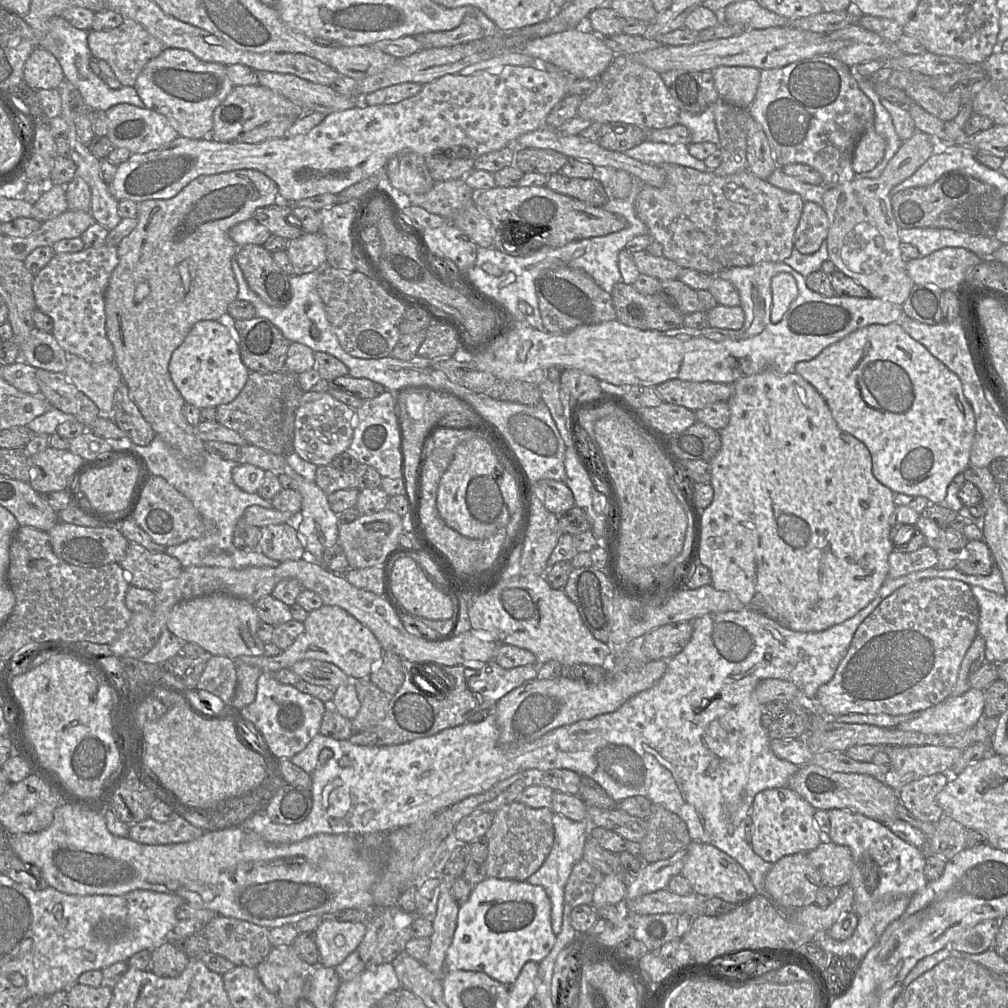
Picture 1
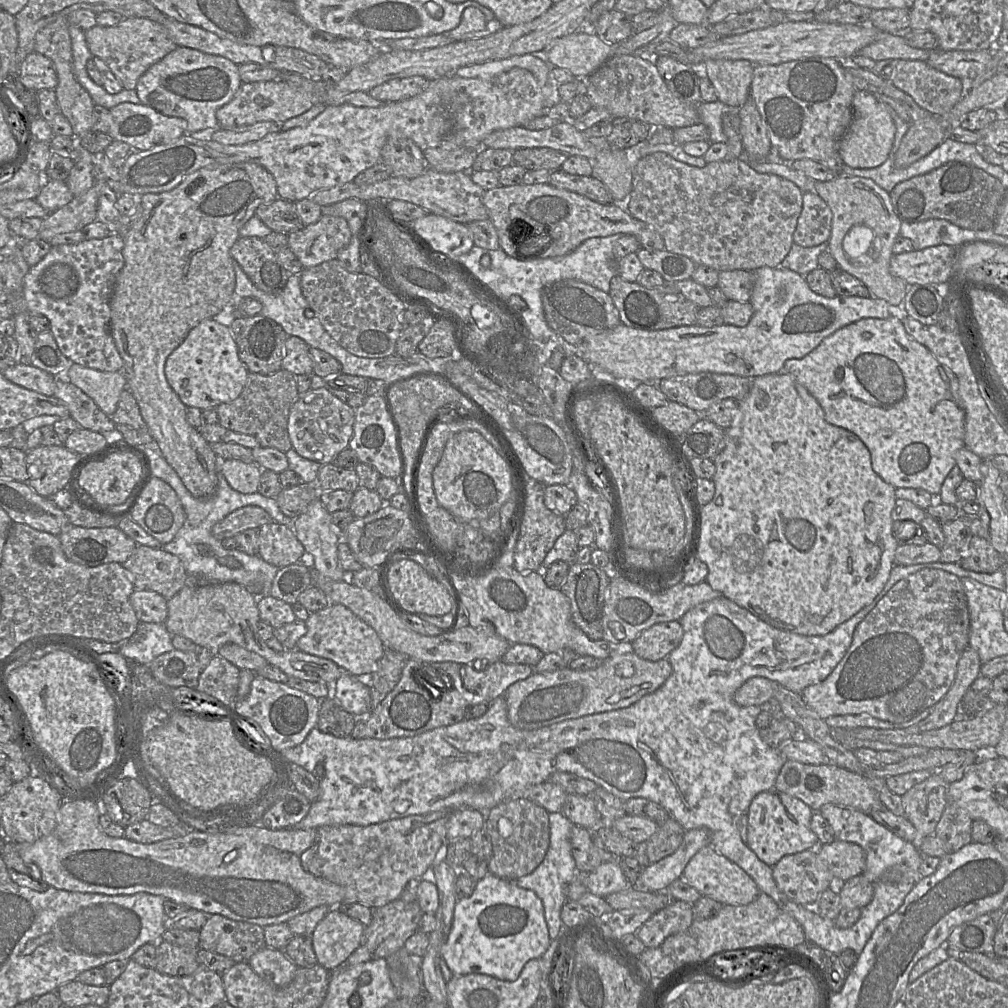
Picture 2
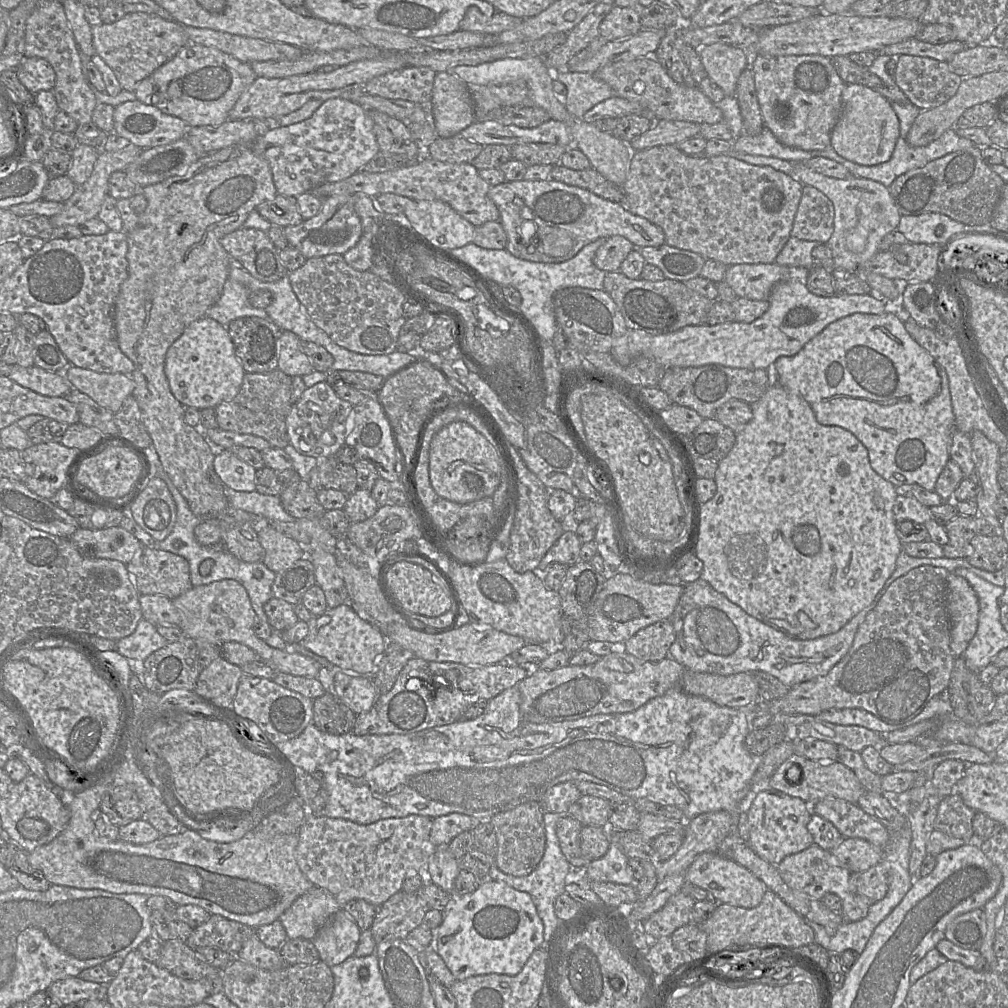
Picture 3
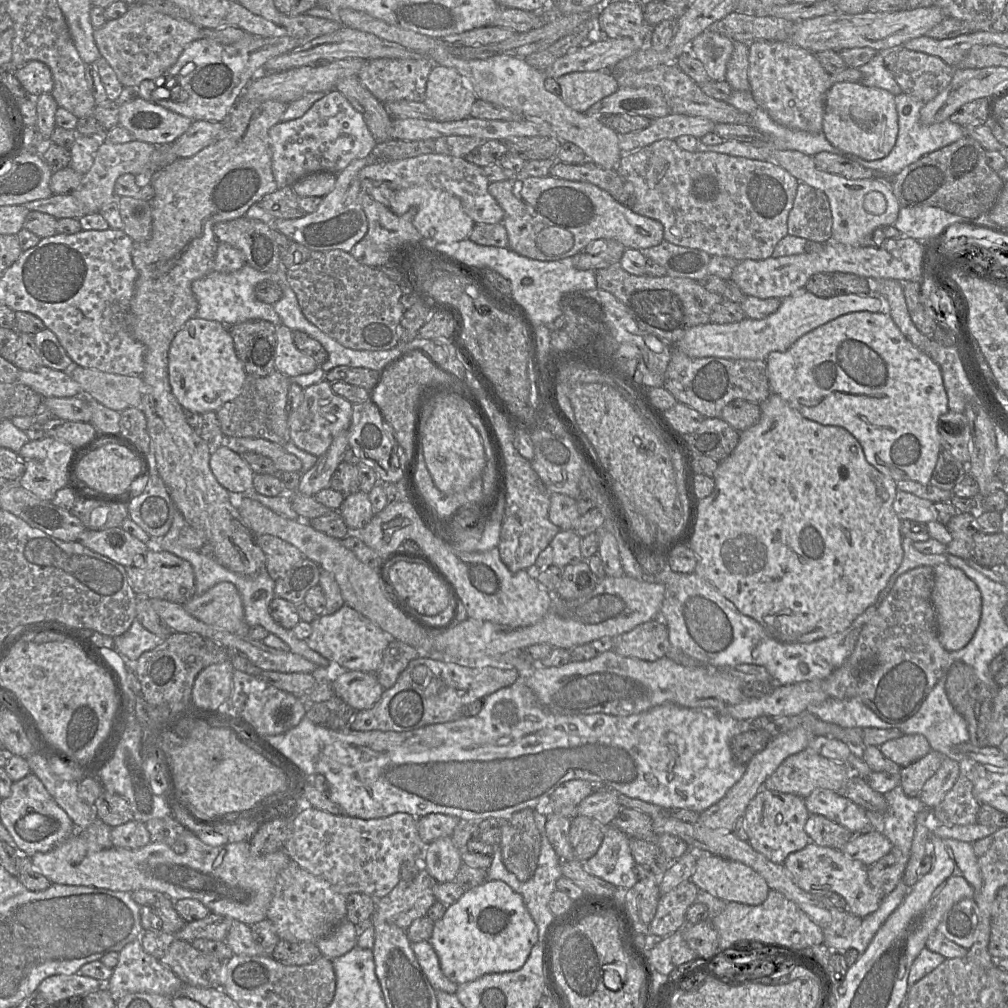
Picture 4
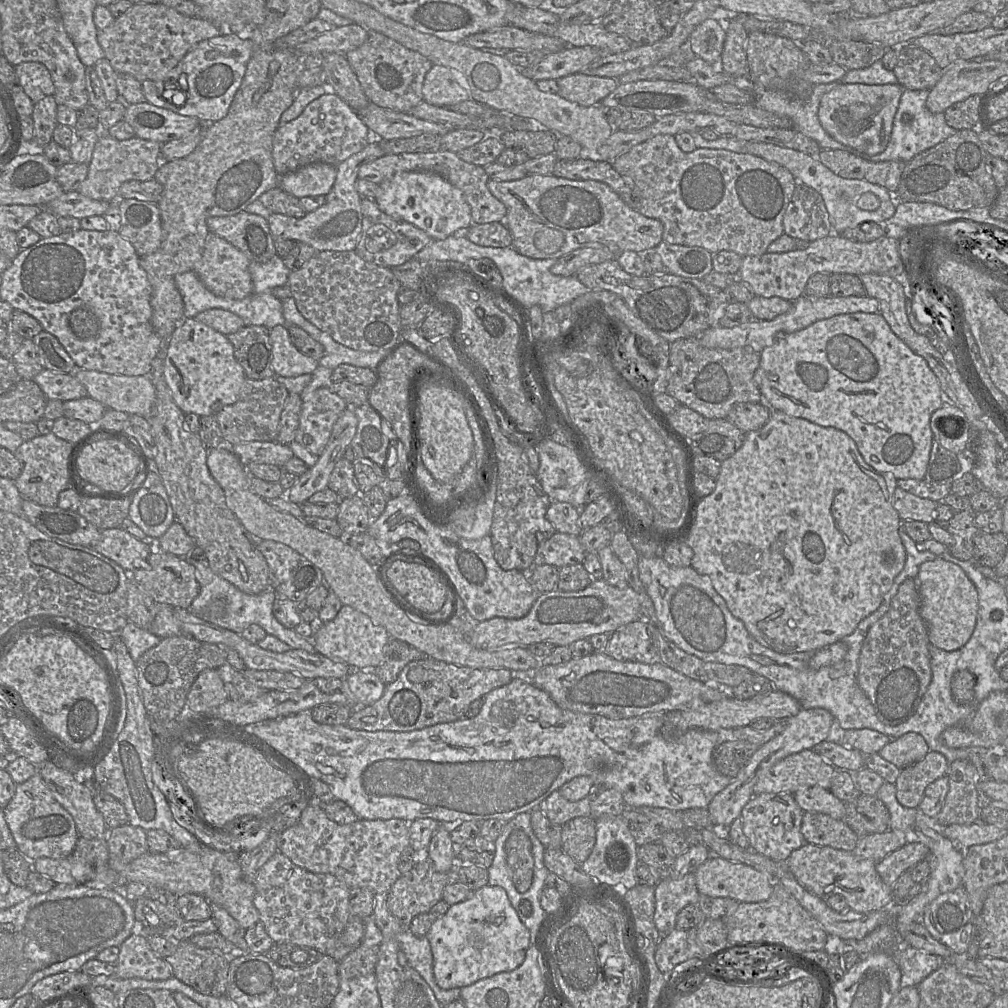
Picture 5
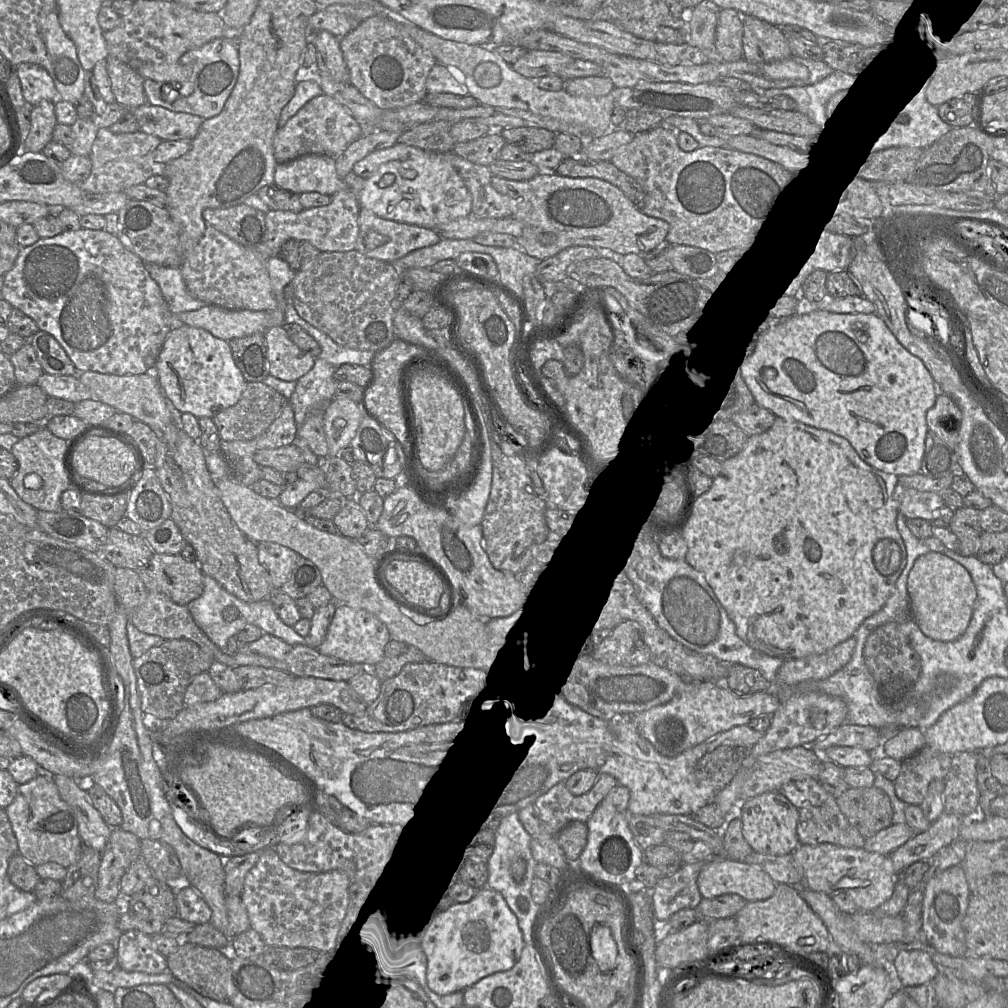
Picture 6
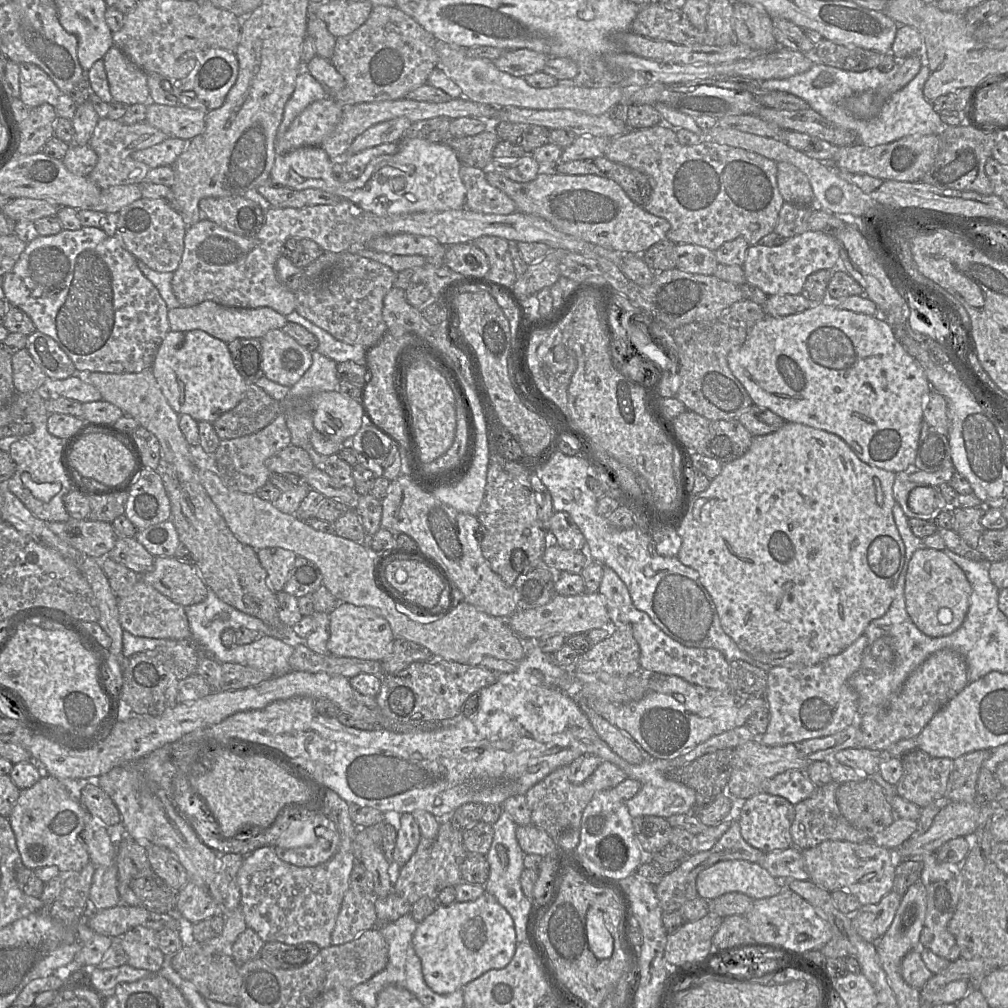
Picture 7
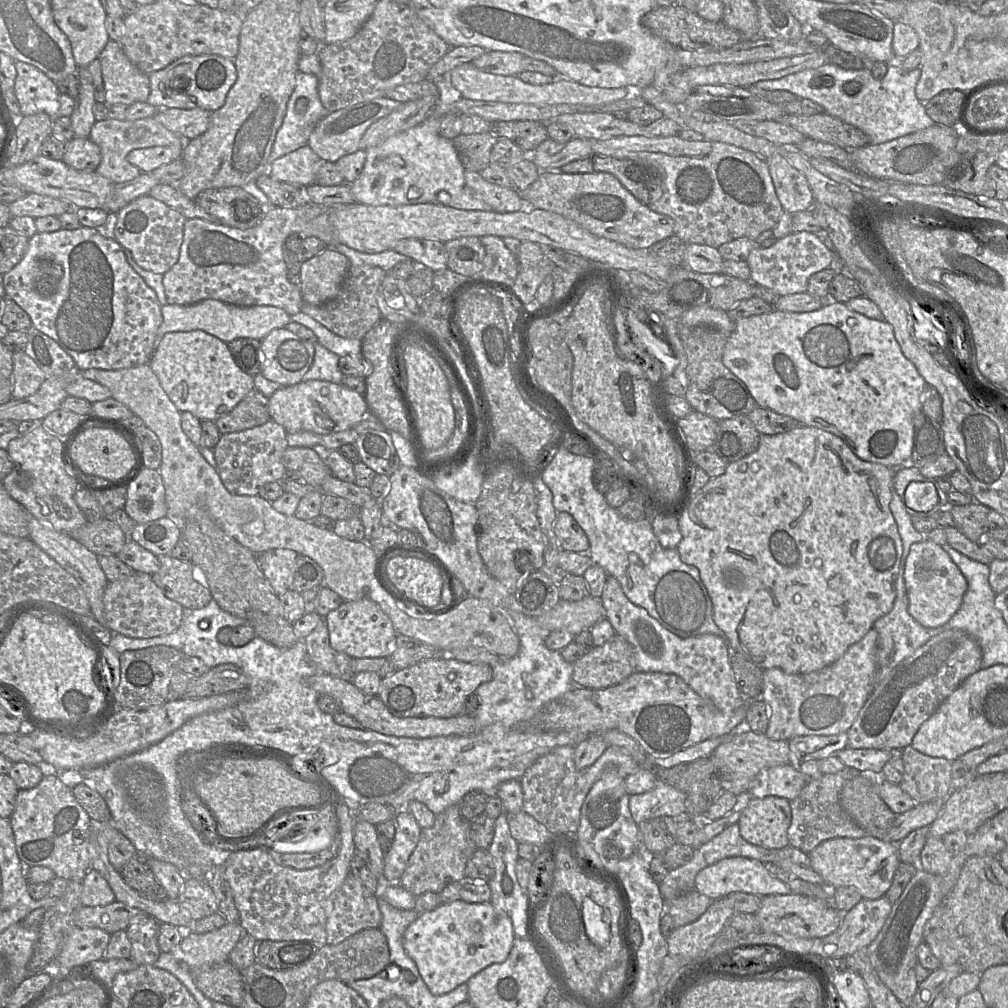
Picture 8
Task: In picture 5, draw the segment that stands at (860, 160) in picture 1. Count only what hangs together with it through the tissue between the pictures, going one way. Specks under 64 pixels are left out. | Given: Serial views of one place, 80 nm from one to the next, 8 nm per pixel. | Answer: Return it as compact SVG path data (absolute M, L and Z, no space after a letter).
M837 84L820 100L818 118L824 130L837 142L869 156L883 152L890 140L893 121L903 87L900 84Z

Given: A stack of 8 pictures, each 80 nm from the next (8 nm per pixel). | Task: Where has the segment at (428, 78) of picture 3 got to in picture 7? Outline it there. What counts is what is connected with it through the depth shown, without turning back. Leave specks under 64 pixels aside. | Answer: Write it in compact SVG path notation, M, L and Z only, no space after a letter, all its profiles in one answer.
M374 6L372 13L354 32L338 37L330 62L344 77L345 87L333 99L342 105L378 102L406 98L415 88L427 83L431 72L439 67L436 38L416 20L397 7Z

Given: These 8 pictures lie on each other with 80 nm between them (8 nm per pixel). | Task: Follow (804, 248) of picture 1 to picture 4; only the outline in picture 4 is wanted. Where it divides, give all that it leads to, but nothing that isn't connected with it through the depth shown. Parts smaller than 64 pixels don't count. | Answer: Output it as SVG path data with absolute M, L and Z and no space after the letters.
M799 182L787 226L789 235L819 243L830 241L832 214L825 193Z

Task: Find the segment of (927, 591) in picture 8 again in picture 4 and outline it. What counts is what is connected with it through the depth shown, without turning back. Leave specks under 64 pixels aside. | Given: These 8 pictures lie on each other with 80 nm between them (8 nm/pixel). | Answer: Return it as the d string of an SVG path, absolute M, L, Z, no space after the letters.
M938 564L933 567L933 571L931 600L935 610L939 640L948 652L957 651L969 643L977 630L982 611L981 593L977 585L959 568L950 564Z

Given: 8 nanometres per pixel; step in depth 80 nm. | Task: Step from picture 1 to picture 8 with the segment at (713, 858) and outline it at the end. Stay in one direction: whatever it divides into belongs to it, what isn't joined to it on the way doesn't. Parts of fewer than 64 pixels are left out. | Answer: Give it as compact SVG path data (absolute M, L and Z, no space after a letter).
M745 857L724 858L702 869L695 878L694 889L709 897L712 901L726 897L731 893L743 892L757 896L787 895L791 889L779 879L773 877L764 863Z

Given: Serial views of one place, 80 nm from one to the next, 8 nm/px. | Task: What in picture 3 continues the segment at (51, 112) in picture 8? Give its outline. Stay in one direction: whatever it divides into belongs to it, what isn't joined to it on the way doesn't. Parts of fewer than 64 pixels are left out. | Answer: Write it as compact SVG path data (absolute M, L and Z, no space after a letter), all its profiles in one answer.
M24 58L16 72L22 85L33 94L40 91L52 91L55 86L55 71L43 58Z

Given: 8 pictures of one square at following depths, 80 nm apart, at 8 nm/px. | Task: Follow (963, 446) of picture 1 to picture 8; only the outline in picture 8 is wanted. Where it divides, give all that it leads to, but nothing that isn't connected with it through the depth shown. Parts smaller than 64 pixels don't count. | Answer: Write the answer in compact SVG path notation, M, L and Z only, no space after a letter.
M827 300L821 308L810 312L789 312L773 308L768 313L745 317L735 322L734 329L724 347L722 362L746 385L757 406L790 416L796 419L800 425L817 427L840 437L860 459L893 467L911 458L914 416L922 410L920 394L924 390L926 382L914 364L904 356L895 339L893 327L884 319L871 319L852 311L845 303L833 300Z

